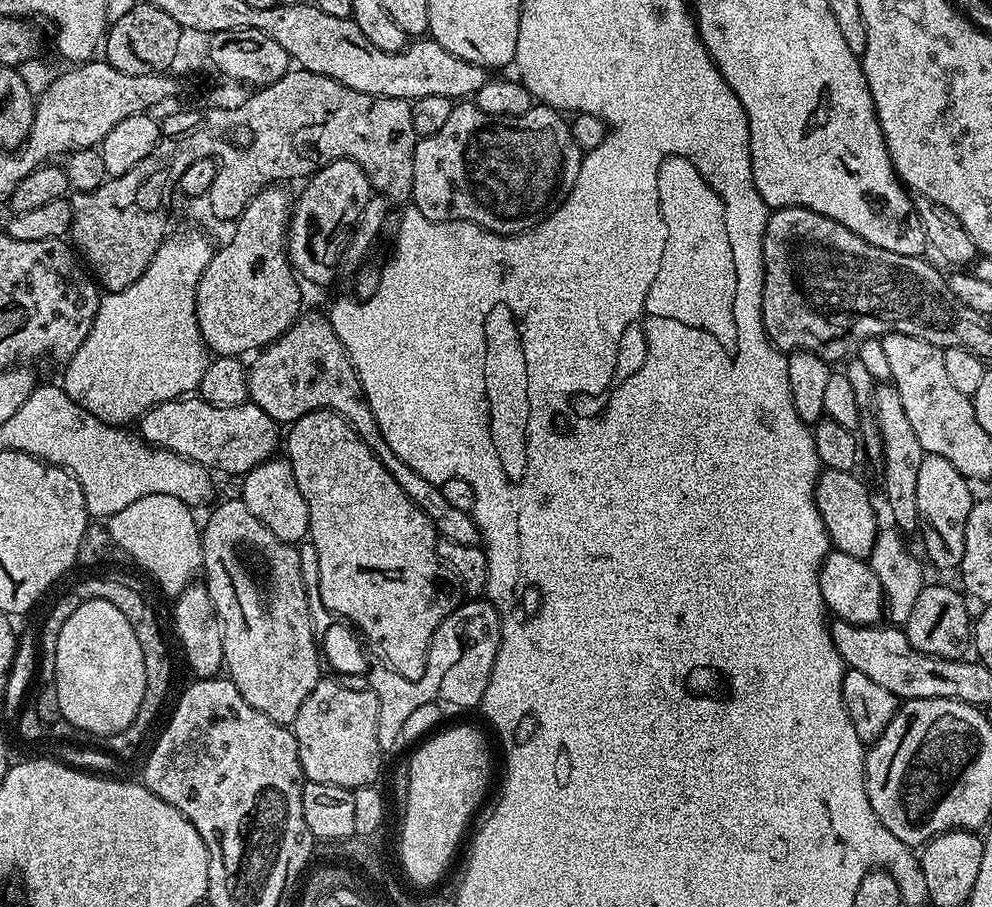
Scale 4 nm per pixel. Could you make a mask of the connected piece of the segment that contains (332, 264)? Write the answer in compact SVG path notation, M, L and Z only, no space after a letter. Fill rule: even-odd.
M352 160L330 162L305 184L308 185L301 190L300 197L295 197L292 218L288 222L288 259L305 281L308 279L312 284L328 284L336 276L336 267L341 267L344 252L348 249L348 239L352 237L352 229L356 227L362 210L366 210L366 202L373 196L374 189L362 166Z

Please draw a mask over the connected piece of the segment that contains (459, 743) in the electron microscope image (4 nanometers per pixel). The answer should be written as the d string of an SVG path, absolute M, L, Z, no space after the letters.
M468 724L444 728L434 733L425 744L417 746L416 753L408 760L408 801L404 804L404 825L400 828L400 864L414 883L436 884L443 878L464 836L464 827L475 814L488 788L488 775L491 772L492 760L488 757L488 744L483 734Z

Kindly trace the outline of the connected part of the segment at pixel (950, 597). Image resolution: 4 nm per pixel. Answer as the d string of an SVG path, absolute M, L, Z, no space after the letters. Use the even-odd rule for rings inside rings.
M925 583L914 605L914 610L910 613L910 618L902 625L902 631L908 635L910 646L922 650L928 656L937 656L947 660L961 659L967 653L964 652L967 648L969 651L970 641L974 636L974 624L970 616L968 620L968 608L964 605L964 600L966 601L965 593L959 587L956 588L951 588L948 584Z

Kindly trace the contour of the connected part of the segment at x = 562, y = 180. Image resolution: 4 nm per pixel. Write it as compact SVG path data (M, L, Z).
M460 102L450 110L450 118L442 126L442 130L438 130L438 134L421 136L417 139L412 159L414 182L412 183L411 203L431 220L469 220L470 223L482 226L486 230L497 232L499 236L518 236L522 232L529 232L535 224L539 224L544 217L551 214L553 208L560 205L570 194L570 190L578 178L581 159L582 153L574 142L569 121L555 108L533 106L531 110L521 116L491 116L478 110L478 106L474 102Z

